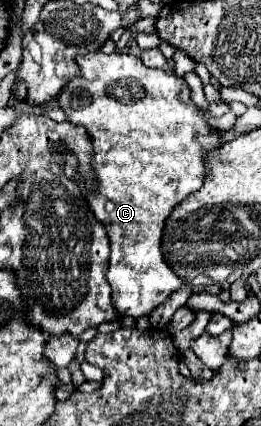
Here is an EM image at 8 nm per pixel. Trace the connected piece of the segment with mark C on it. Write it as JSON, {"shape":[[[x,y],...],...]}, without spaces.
{"shape":[[[125,53],[77,55],[77,63],[81,65],[83,75],[61,91],[59,105],[67,113],[67,121],[85,125],[93,137],[93,167],[99,187],[97,191],[87,193],[87,201],[95,217],[103,223],[111,243],[107,281],[113,289],[113,305],[123,317],[141,317],[183,287],[183,279],[169,271],[169,265],[161,255],[161,231],[165,229],[169,211],[205,183],[205,159],[221,147],[221,133],[207,123],[203,117],[205,111],[193,103],[185,79],[165,69],[145,67],[139,57]]]}

